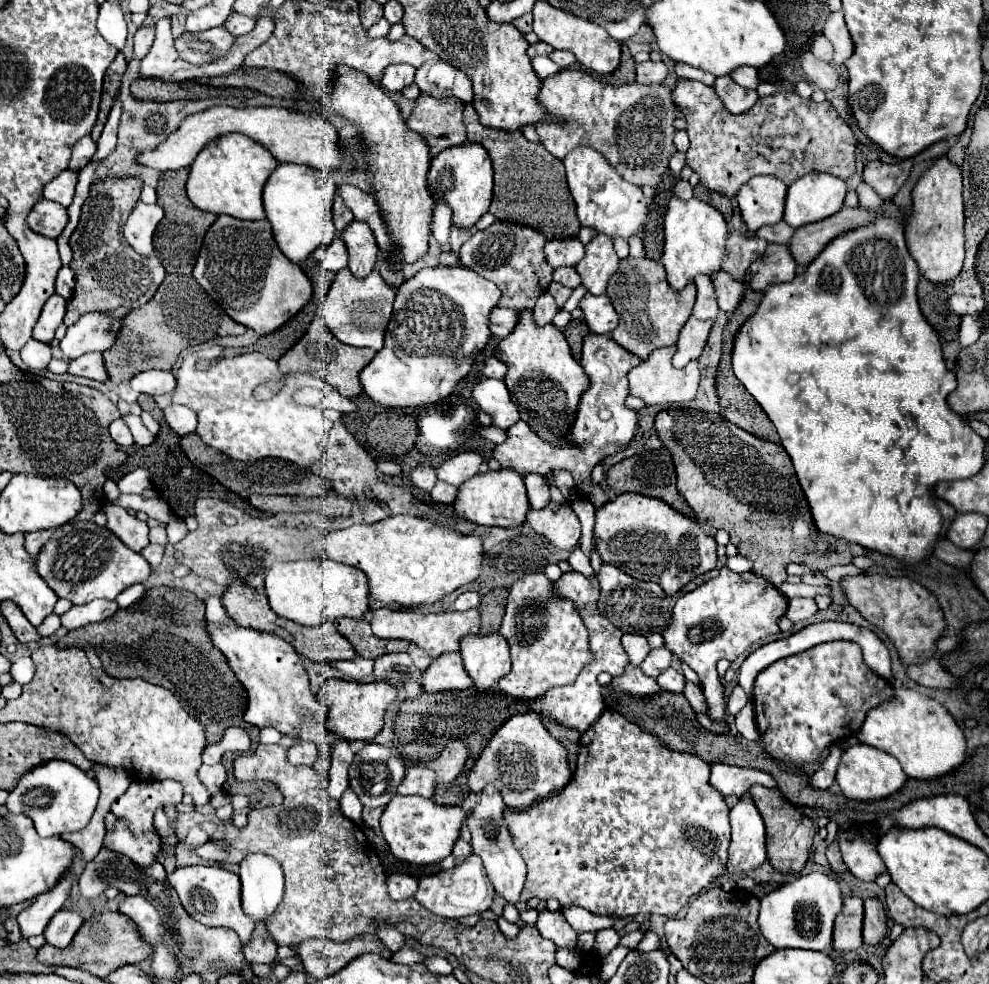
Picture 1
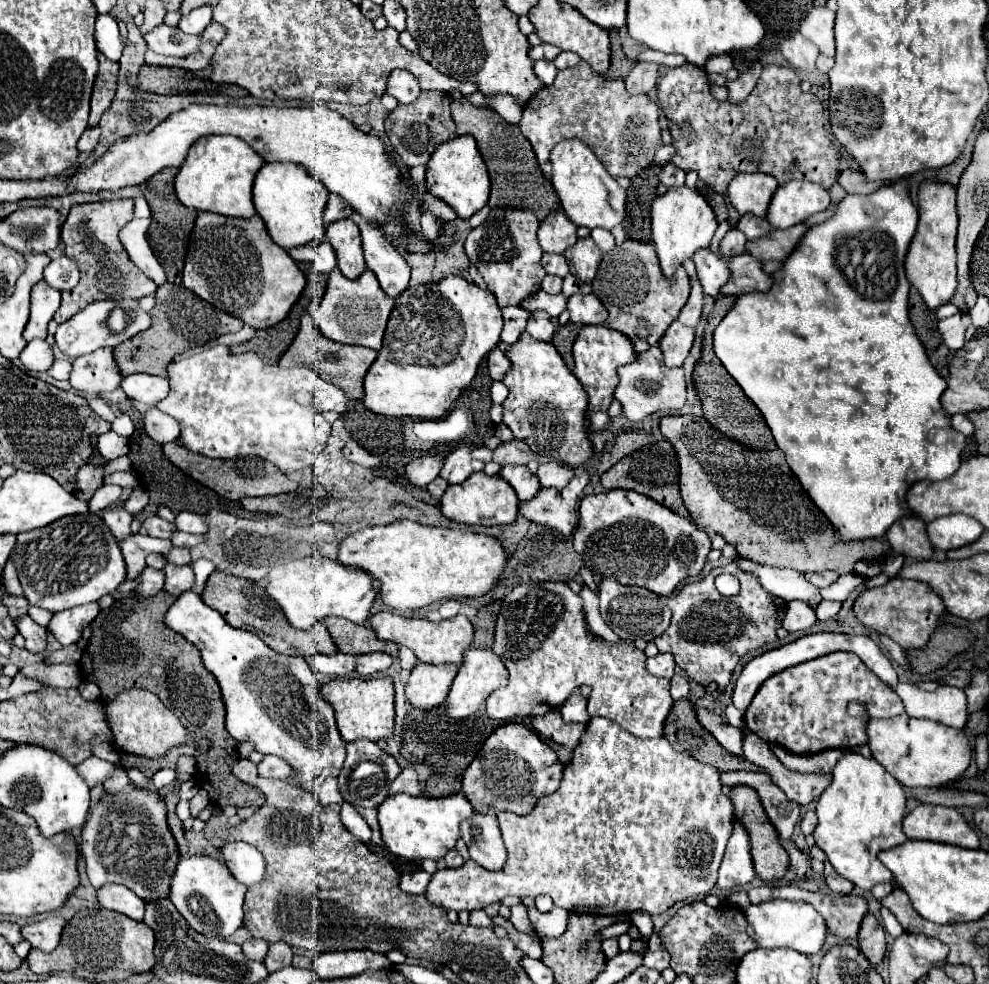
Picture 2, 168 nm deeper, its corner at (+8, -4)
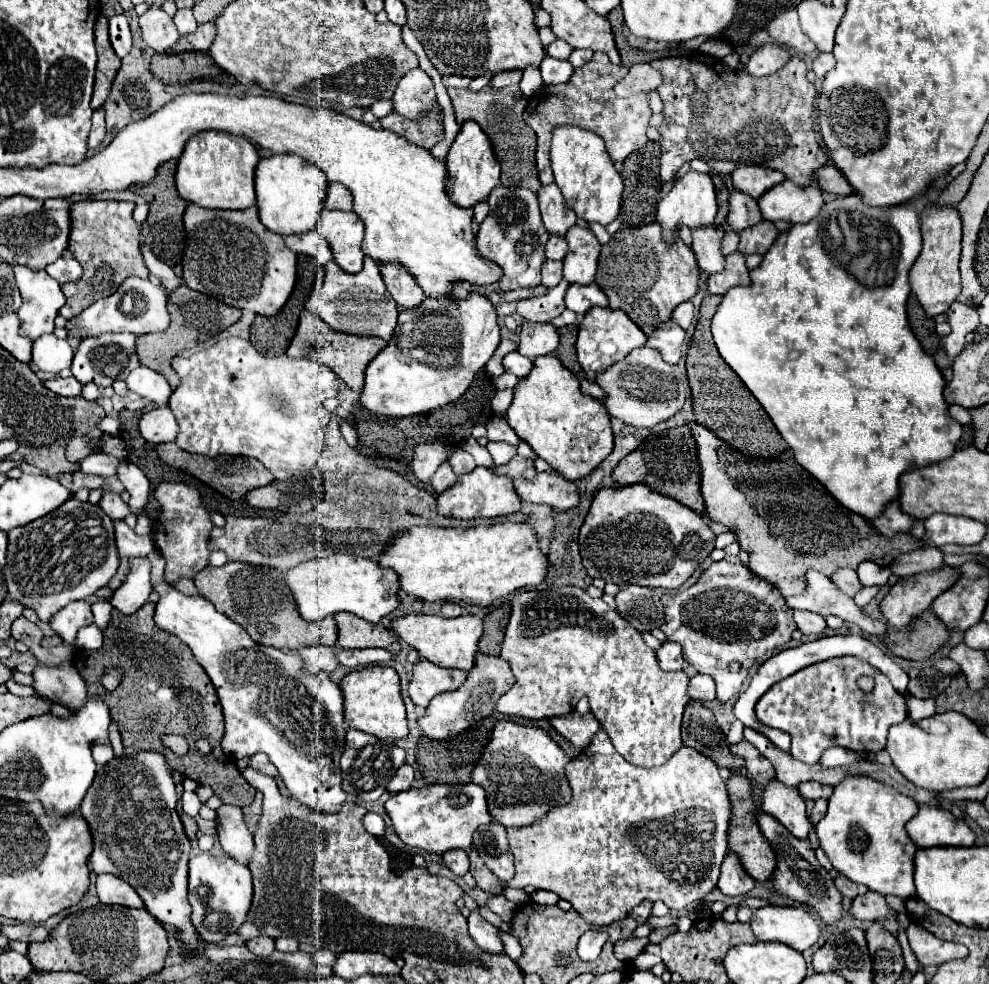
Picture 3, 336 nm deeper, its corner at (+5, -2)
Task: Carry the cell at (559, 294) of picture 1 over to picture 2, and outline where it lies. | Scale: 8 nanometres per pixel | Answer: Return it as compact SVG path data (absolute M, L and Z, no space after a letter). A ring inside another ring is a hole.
M546 275L544 281L542 281L542 291L550 293L550 295L558 295L562 291L562 279L552 277L552 275Z

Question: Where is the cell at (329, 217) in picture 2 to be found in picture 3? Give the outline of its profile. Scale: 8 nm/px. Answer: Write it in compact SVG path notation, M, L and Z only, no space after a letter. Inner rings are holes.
M329 183L327 189L327 209L341 209L341 211L351 211L353 209L353 195L339 183Z

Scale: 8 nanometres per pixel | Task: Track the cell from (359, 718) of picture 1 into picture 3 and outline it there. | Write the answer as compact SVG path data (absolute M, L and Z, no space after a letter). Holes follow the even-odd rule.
M369 665L363 671L351 671L341 681L341 691L345 695L345 721L349 727L355 727L363 733L375 735L379 739L397 741L407 737L407 717L405 705L399 691L399 675L391 667Z

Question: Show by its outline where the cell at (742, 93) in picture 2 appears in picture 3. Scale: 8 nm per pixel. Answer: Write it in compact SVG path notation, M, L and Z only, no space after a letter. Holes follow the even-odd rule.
M765 43L761 45L749 59L747 63L747 71L755 77L763 77L763 75L771 75L777 69L781 69L789 59L791 59L791 51L783 45L773 45L773 43Z

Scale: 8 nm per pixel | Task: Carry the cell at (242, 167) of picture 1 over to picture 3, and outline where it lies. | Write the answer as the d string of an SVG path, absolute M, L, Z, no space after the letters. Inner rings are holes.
M201 131L187 141L179 157L175 187L187 203L205 209L249 209L255 205L253 173L257 163L259 153L245 137L223 131Z

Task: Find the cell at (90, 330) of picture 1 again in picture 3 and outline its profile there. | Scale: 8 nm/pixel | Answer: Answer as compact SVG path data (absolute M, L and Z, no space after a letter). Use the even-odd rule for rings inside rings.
M127 277L113 295L95 301L81 315L77 315L75 323L77 323L77 327L83 329L83 333L69 331L69 335L77 337L77 339L85 339L85 337L101 335L101 333L107 333L107 331L113 331L113 333L129 331L129 333L135 333L135 335L165 331L169 327L167 299L169 299L169 291L165 287L153 285L149 279Z

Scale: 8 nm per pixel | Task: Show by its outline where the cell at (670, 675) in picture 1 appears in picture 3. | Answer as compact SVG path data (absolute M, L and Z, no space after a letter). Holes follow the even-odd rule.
M695 675L689 683L689 695L697 701L711 701L715 699L715 681L707 675Z

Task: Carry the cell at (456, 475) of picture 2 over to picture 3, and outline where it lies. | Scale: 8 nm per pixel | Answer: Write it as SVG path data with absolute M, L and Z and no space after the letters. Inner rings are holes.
M455 449L453 455L449 457L449 463L451 463L451 467L453 467L453 471L457 475L465 475L465 473L469 473L469 471L475 469L473 457L467 451L463 451L463 449Z

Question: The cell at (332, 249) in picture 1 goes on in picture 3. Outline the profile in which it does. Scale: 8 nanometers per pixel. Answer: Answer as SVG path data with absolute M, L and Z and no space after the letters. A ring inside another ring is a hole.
M313 229L313 231L307 231L307 233L301 233L301 235L285 235L285 245L295 251L295 253L305 253L305 255L311 255L315 257L321 265L329 263L333 259L331 255L331 247L329 243L323 239L323 235Z

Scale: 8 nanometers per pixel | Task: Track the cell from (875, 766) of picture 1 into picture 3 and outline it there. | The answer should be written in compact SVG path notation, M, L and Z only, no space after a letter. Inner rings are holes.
M847 777L829 797L827 815L815 825L821 849L833 867L851 879L863 883L881 895L913 897L915 873L915 843L905 833L905 823L917 813L917 803L903 797L899 791L871 777Z

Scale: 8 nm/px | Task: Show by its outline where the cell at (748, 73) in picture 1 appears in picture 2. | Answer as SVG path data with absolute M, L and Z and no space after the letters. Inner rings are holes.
M730 55L714 57L714 59L710 59L708 65L706 65L706 71L708 71L708 73L720 73L720 75L724 75L724 73L730 71L730 69L732 69L732 57L730 57Z

